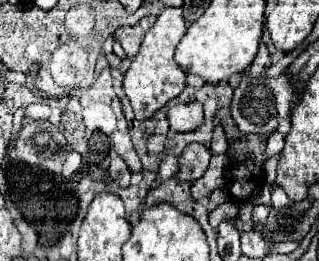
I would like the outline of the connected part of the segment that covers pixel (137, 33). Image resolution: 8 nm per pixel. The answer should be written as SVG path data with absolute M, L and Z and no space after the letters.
M144 16L136 26L128 26L128 28L120 28L116 32L116 38L120 40L124 52L128 58L136 56L138 54L138 48L144 40L144 34L152 28L152 24L156 22L156 16Z

